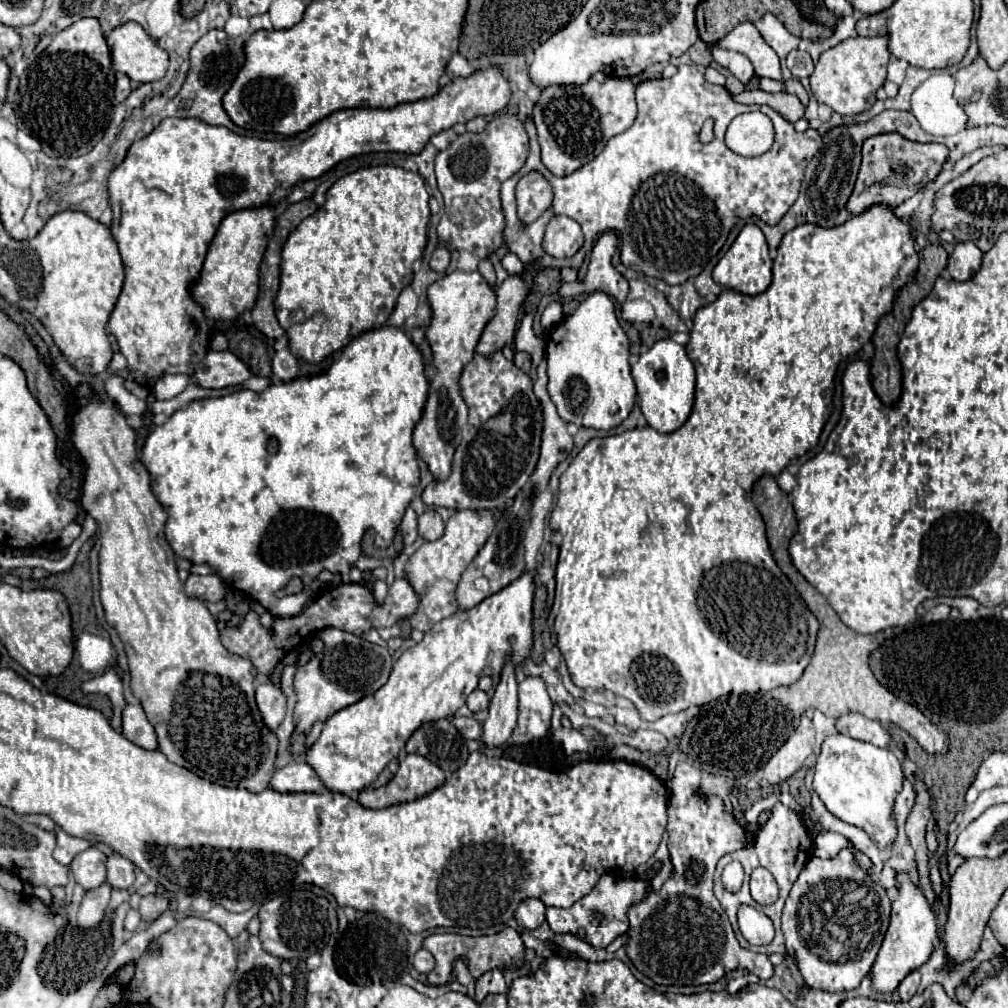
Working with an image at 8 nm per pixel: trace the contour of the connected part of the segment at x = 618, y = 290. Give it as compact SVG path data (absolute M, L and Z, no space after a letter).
M604 233L596 241L584 283L562 283L562 287L560 287L562 299L570 299L576 293L590 293L590 291L608 293L618 303L622 303L626 299L628 281L610 263L610 259L616 251L616 243L618 241L616 241L614 233Z

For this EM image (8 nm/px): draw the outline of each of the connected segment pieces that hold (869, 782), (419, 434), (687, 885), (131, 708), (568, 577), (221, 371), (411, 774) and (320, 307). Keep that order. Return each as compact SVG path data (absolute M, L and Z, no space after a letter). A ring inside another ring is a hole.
M834 733L824 739L814 765L814 791L826 809L838 819L864 829L880 847L890 847L896 837L892 821L892 805L902 791L902 765L890 749L880 749L870 743Z
M452 271L428 287L428 303L432 309L432 323L424 327L424 337L432 345L432 365L438 373L430 379L428 401L424 405L422 419L414 427L412 443L418 455L426 461L430 473L436 479L444 479L450 473L452 453L460 443L460 433L468 419L468 407L462 397L460 375L464 365L468 365L474 357L474 349L484 325L494 315L496 297L478 271Z
M680 761L680 763L676 765L674 775L672 775L672 779L666 783L666 787L668 787L668 791L670 791L670 803L668 803L668 835L670 835L670 839L668 839L668 851L670 851L670 861L672 861L672 865L674 865L674 875L662 885L660 893L656 893L656 891L648 893L648 897L646 897L640 905L634 905L634 907L628 911L630 931L628 931L628 949L626 949L626 951L628 951L630 961L634 963L634 967L636 967L640 973L644 973L644 975L650 977L654 983L660 983L660 985L704 985L704 983L716 983L726 971L734 971L734 969L738 969L738 967L740 967L740 969L748 969L750 973L758 975L762 981L770 979L774 967L772 967L768 955L752 953L752 951L740 947L740 943L738 943L736 937L734 937L732 925L730 925L730 921L728 921L724 909L720 907L718 899L716 899L714 893L712 893L712 875L714 875L716 863L720 861L720 857L724 857L724 855L728 855L728 853L732 853L732 851L736 851L736 849L740 849L740 847L746 845L744 829L734 821L732 815L726 815L726 813L724 813L724 805L722 805L720 799L710 799L710 797L706 797L706 795L700 795L700 791L698 791L698 787L700 787L700 773L698 773L698 769L696 769L694 765L690 765L688 761Z
M126 705L122 711L122 735L142 749L156 749L156 733L140 705Z
M874 205L858 217L850 217L836 229L798 225L784 235L774 259L772 285L764 293L748 297L736 291L722 291L714 303L698 309L694 327L690 331L690 341L686 345L688 357L696 369L696 401L686 423L674 433L658 433L652 427L642 427L612 437L592 439L572 459L570 467L560 477L558 501L550 515L550 529L562 533L564 541L560 545L560 557L556 565L555 597L549 619L554 621L553 628L558 635L556 645L566 659L572 683L576 687L608 689L620 697L630 699L642 713L642 719L656 721L668 713L684 711L690 705L706 705L722 695L772 691L782 685L792 685L802 677L814 653L818 621L772 557L764 521L750 497L752 485L762 475L778 477L792 459L802 457L818 443L822 427L832 411L834 375L840 361L856 353L872 337L878 319L888 313L888 309L892 309L896 291L912 281L916 269L918 251L914 249L912 231L902 219L896 219L888 207ZM648 529L662 529L662 541L644 541Z
M210 351L200 365L196 365L194 381L206 389L224 389L240 385L252 377L252 371L230 351Z
M406 755L398 773L378 789L362 789L358 803L370 809L384 809L396 803L412 801L444 783L444 771L420 755Z
M394 165L358 169L338 179L326 193L326 203L290 233L282 249L276 317L290 339L290 351L308 363L318 363L352 337L378 329L394 311L396 299L412 281L412 263L422 257L430 221L428 191L420 173Z

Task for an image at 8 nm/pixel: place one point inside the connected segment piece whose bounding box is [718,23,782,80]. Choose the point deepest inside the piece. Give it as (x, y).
(745, 39)

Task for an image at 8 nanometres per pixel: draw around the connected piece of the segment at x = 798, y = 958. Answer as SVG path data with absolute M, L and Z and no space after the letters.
M842 849L834 859L812 857L808 861L786 899L782 911L782 931L786 939L786 949L794 953L794 961L806 985L812 989L834 993L856 989L860 981L870 973L880 951L882 939L886 935L888 919L890 899L886 895L886 889L858 865L850 849Z

